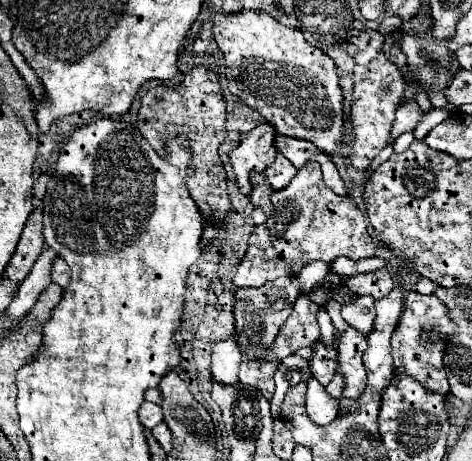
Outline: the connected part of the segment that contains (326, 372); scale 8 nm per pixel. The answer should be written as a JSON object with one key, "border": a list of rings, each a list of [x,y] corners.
{"border":[[[334,340],[334,348],[328,350],[322,342],[318,342],[314,346],[314,354],[310,360],[310,372],[312,376],[322,384],[328,386],[328,382],[332,380],[334,372],[336,372],[336,340]]]}

